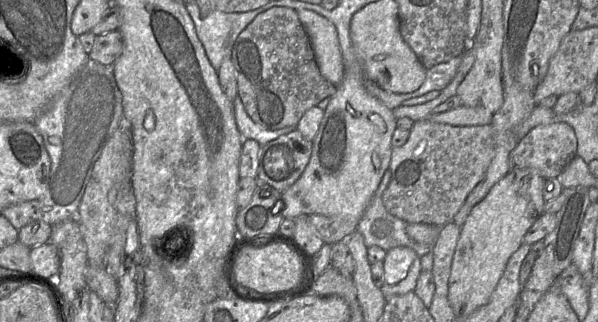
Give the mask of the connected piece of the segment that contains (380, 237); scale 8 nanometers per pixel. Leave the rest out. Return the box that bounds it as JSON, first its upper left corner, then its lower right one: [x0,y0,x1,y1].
[357,196,434,257]

